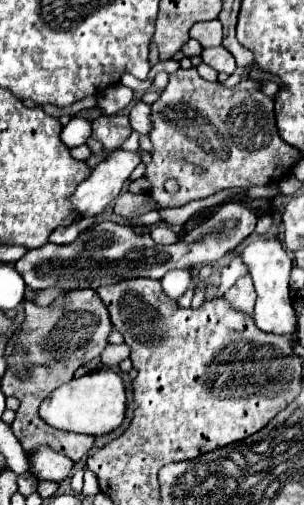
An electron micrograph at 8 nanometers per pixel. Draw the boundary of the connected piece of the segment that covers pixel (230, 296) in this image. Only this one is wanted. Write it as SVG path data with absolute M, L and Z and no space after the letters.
M243 276L237 280L237 284L233 288L229 288L223 296L233 308L237 308L239 312L245 312L249 316L253 316L253 304L255 304L255 286L251 276Z

